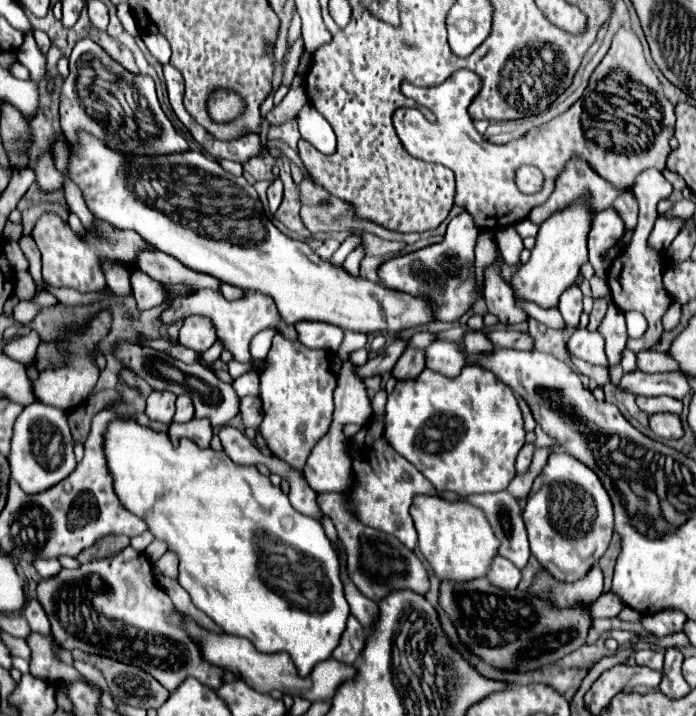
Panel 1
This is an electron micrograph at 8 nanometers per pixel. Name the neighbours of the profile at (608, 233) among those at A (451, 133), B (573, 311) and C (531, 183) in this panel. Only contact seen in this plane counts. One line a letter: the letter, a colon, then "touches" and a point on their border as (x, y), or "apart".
A: touches (620, 216)
B: apart
C: apart

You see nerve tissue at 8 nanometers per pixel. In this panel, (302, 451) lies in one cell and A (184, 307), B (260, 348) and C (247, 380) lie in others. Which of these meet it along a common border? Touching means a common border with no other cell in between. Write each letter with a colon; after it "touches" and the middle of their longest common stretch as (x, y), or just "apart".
A: touches (286, 337)
B: touches (270, 345)
C: touches (259, 385)

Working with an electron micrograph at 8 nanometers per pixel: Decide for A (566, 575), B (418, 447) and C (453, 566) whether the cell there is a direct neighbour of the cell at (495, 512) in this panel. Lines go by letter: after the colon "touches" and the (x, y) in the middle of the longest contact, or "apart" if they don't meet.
A: touches (526, 532)
B: touches (467, 494)
C: touches (483, 513)

